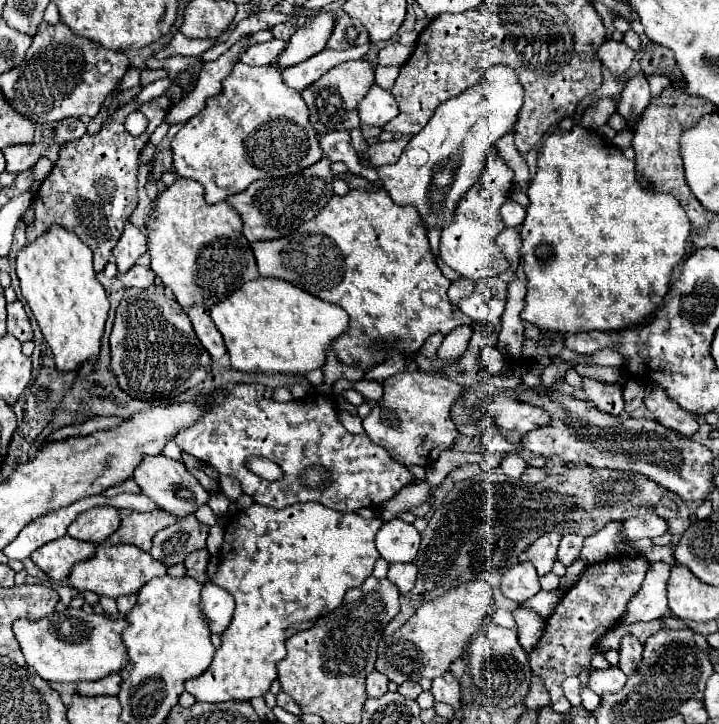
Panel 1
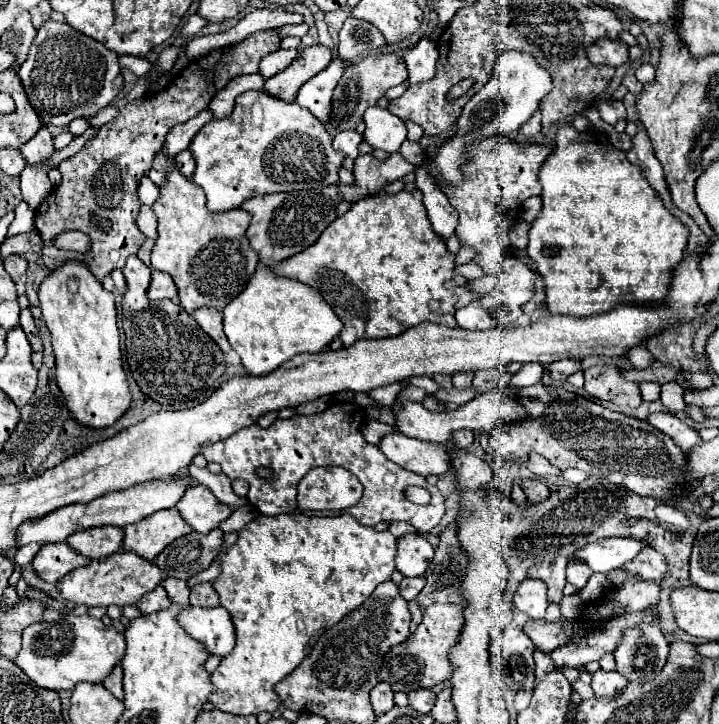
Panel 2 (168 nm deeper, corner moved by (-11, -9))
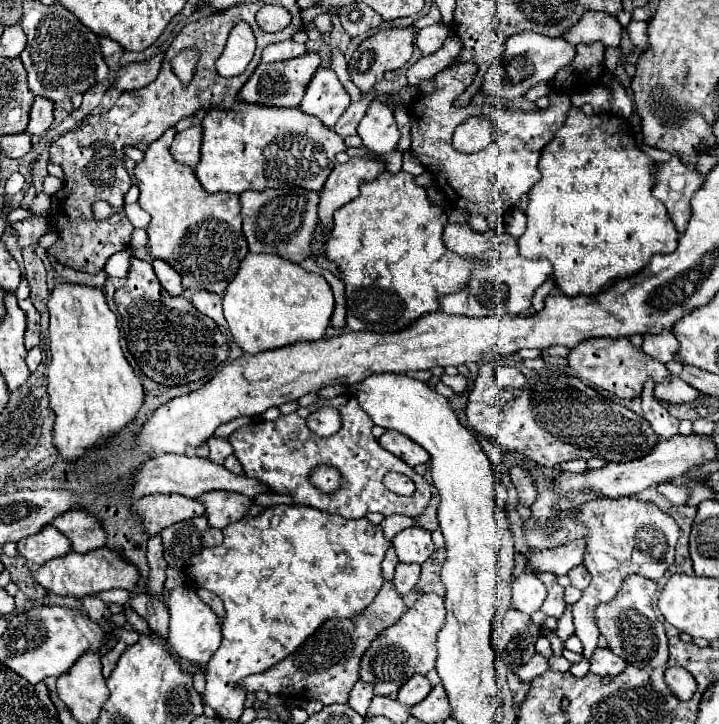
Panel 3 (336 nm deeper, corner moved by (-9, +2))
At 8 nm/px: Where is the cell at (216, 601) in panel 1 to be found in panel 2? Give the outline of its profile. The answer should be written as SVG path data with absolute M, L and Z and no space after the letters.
M186 607L180 613L180 625L188 635L204 643L210 655L226 657L234 649L234 623L232 615L218 607Z

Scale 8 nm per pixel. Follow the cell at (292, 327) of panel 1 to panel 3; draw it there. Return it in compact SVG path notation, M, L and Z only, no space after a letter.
M248 254L222 298L230 332L248 354L318 340L330 326L334 312L334 296L324 276L272 254Z

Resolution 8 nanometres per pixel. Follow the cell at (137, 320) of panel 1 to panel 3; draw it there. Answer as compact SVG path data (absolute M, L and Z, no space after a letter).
M132 258L126 283L116 290L114 302L122 316L128 350L150 380L166 386L188 384L226 362L230 348L216 322L200 314L190 300L182 296L172 298L168 292L162 292L152 264Z

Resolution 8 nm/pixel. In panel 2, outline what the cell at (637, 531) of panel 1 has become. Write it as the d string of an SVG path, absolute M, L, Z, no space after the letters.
M610 537L610 539L596 541L596 543L588 543L580 551L576 551L574 557L588 563L592 571L608 573L610 569L618 569L624 563L632 561L644 547L650 547L646 539Z

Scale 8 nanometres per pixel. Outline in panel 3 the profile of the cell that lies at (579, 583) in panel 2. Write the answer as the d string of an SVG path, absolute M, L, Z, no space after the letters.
M574 566L574 568L568 572L568 578L570 578L572 586L576 586L578 590L586 590L588 584L590 584L590 574L586 572L584 566Z

